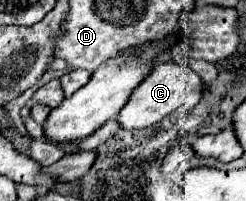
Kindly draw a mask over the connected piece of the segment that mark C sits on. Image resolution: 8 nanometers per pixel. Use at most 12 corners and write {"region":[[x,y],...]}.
{"region":[[172,62],[132,90],[116,122],[154,126],[180,106],[194,108],[204,84]]}

